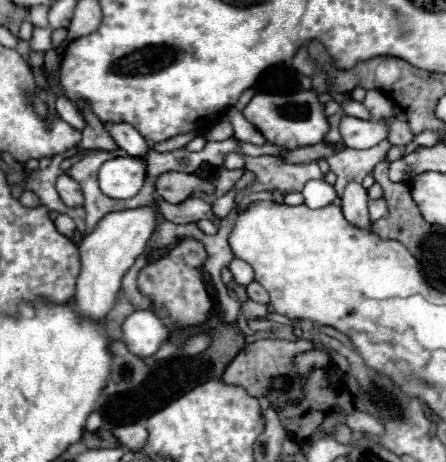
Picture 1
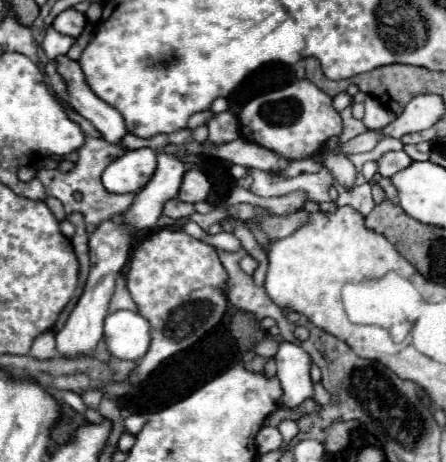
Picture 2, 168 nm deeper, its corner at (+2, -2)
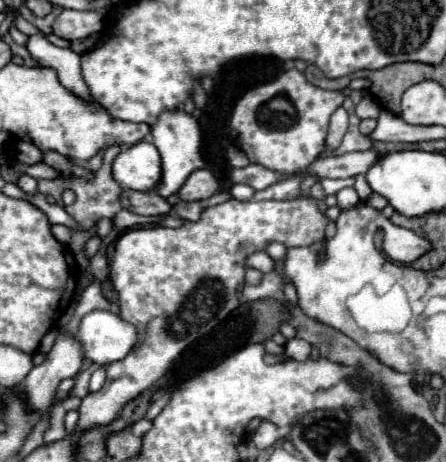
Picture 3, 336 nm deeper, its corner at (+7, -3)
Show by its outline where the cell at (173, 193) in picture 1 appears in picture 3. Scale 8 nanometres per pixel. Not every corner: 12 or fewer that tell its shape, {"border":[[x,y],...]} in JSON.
{"border":[[198,169],[178,195],[182,201],[212,197],[220,183],[210,169]]}

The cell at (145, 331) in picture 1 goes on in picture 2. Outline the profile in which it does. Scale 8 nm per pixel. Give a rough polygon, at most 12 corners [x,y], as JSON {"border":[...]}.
{"border":[[131,310],[105,320],[107,350],[141,360],[149,322]]}

